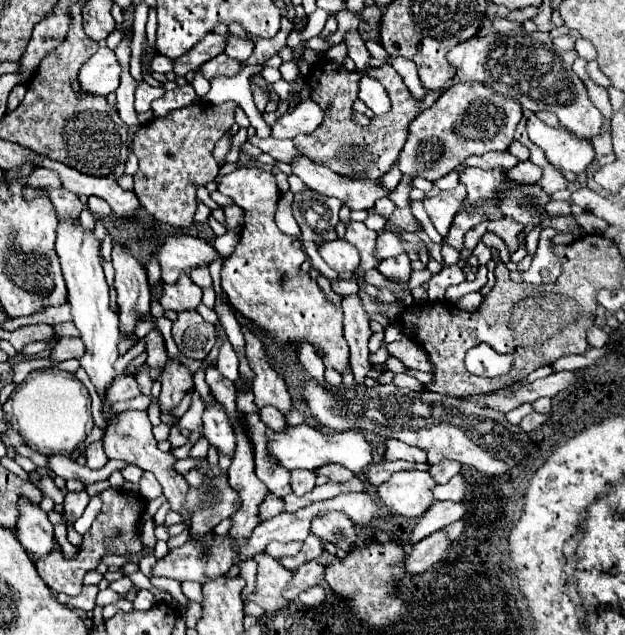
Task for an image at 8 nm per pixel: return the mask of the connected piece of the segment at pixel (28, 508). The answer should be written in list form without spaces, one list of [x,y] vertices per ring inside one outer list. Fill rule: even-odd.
[[[27,500],[19,504],[19,522],[17,522],[17,540],[29,552],[31,560],[37,562],[55,550],[55,534],[47,514]]]

